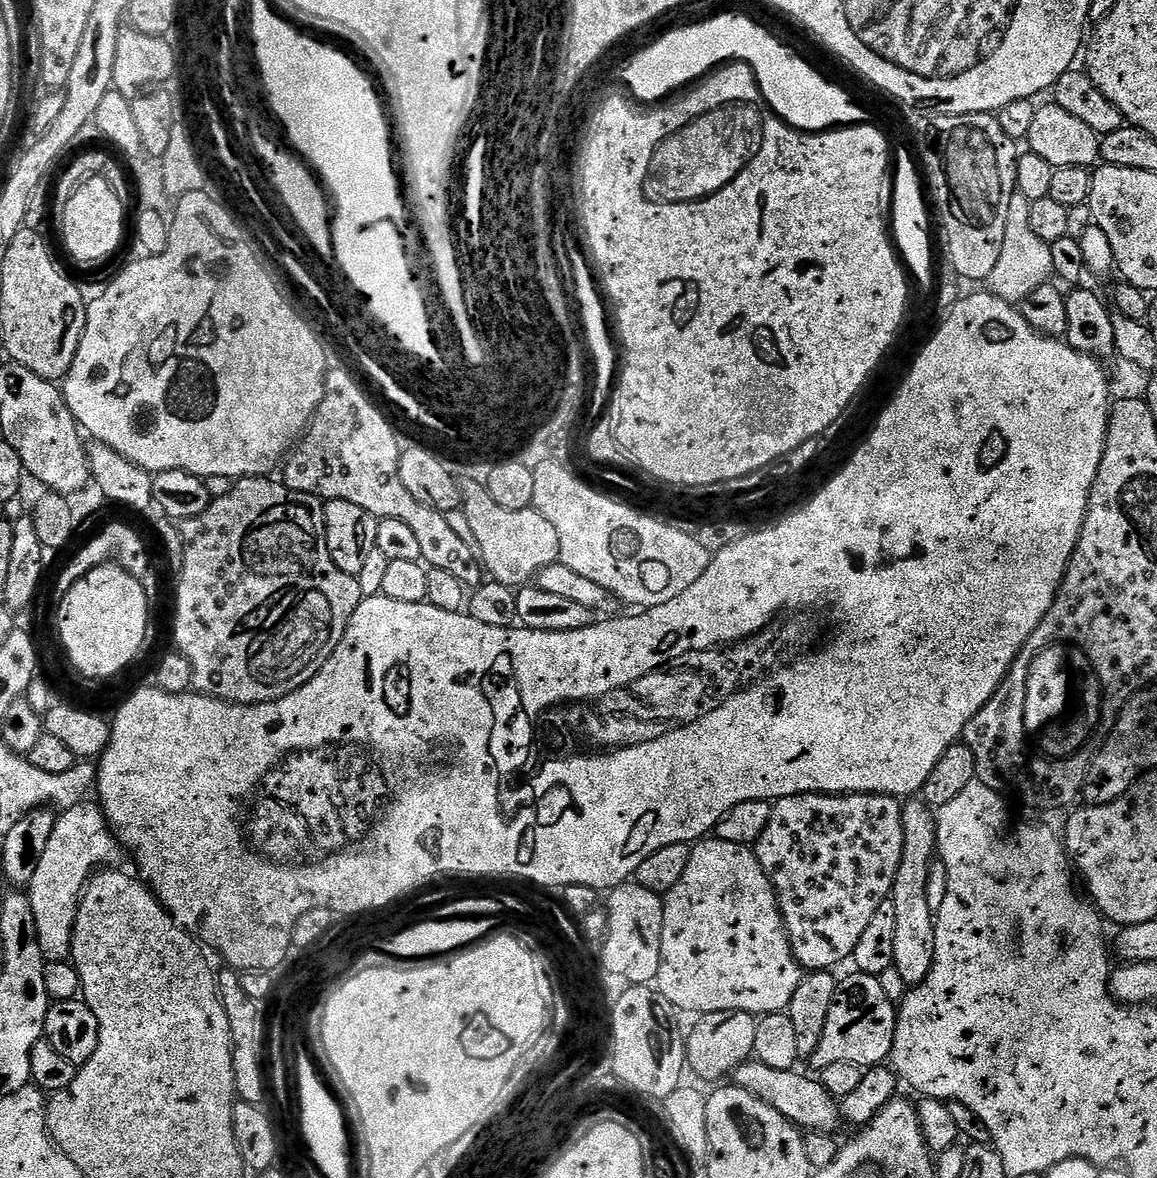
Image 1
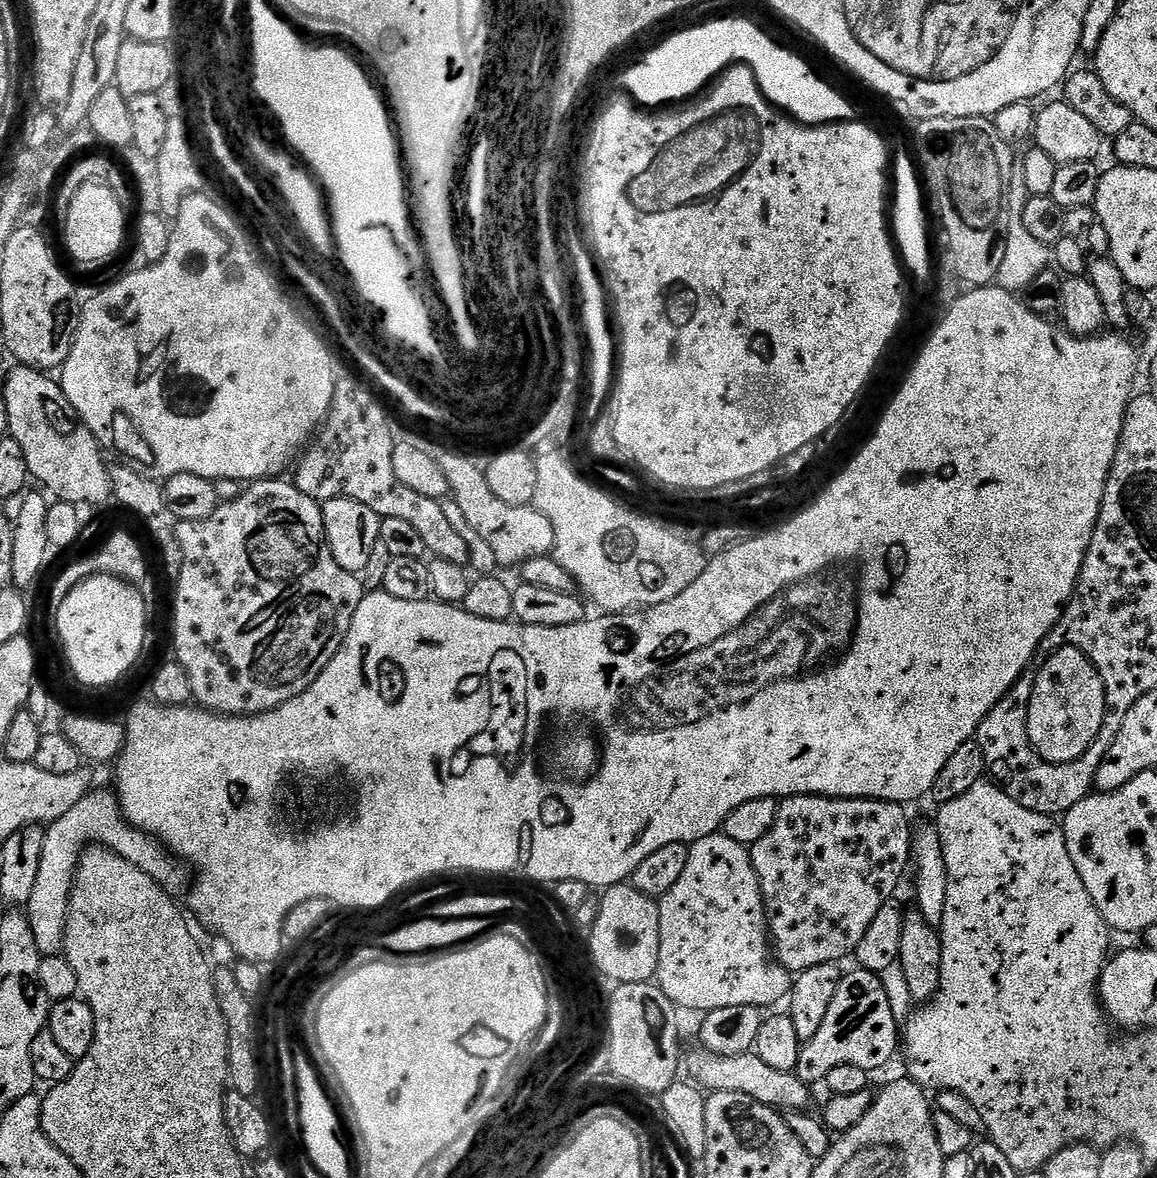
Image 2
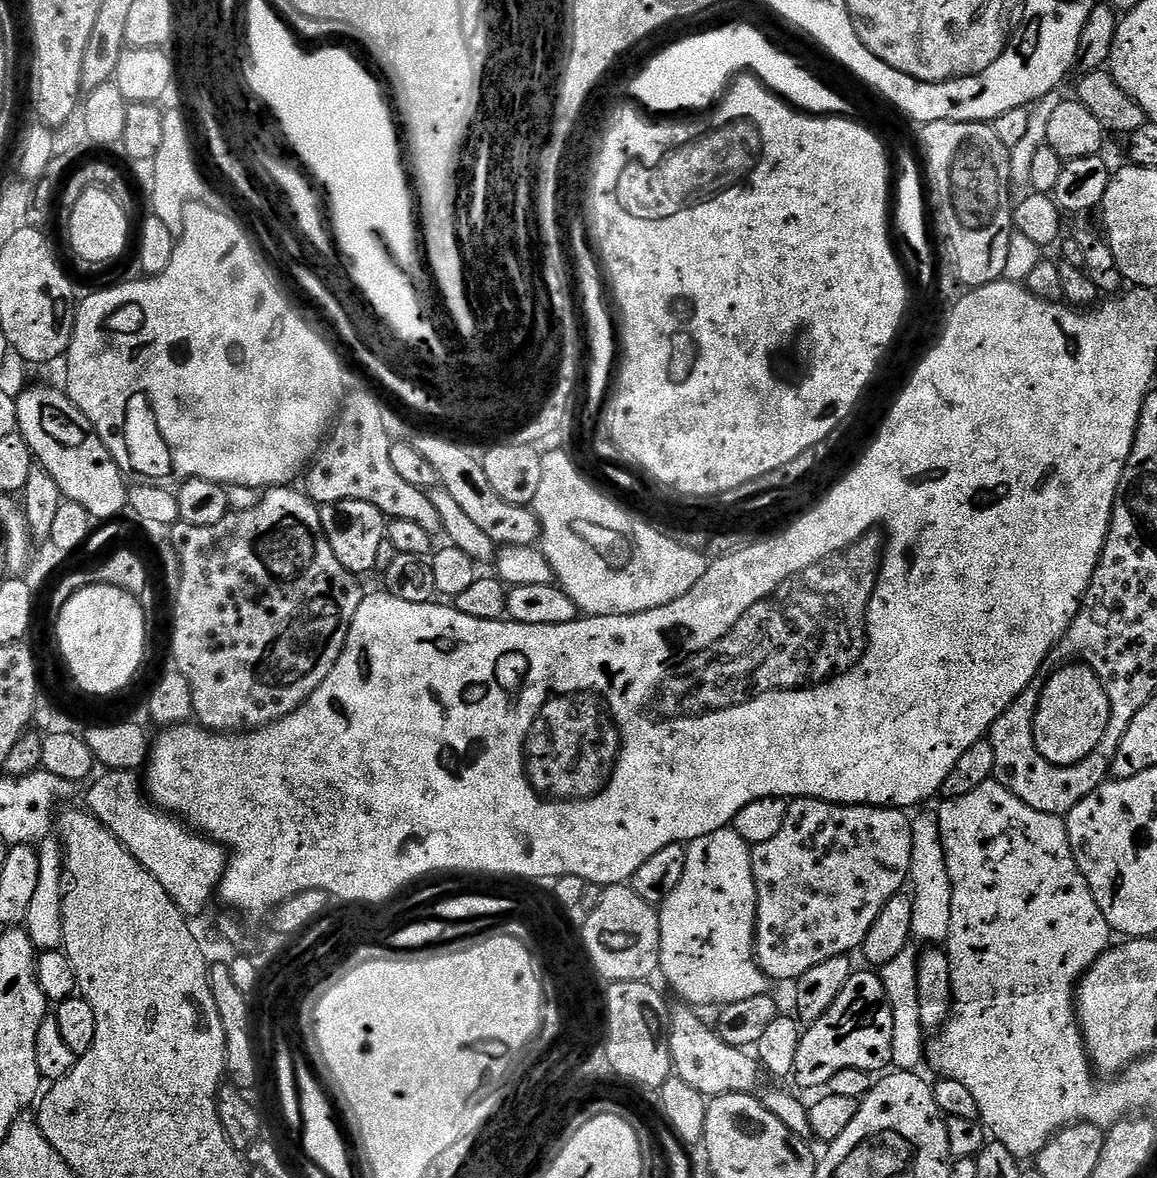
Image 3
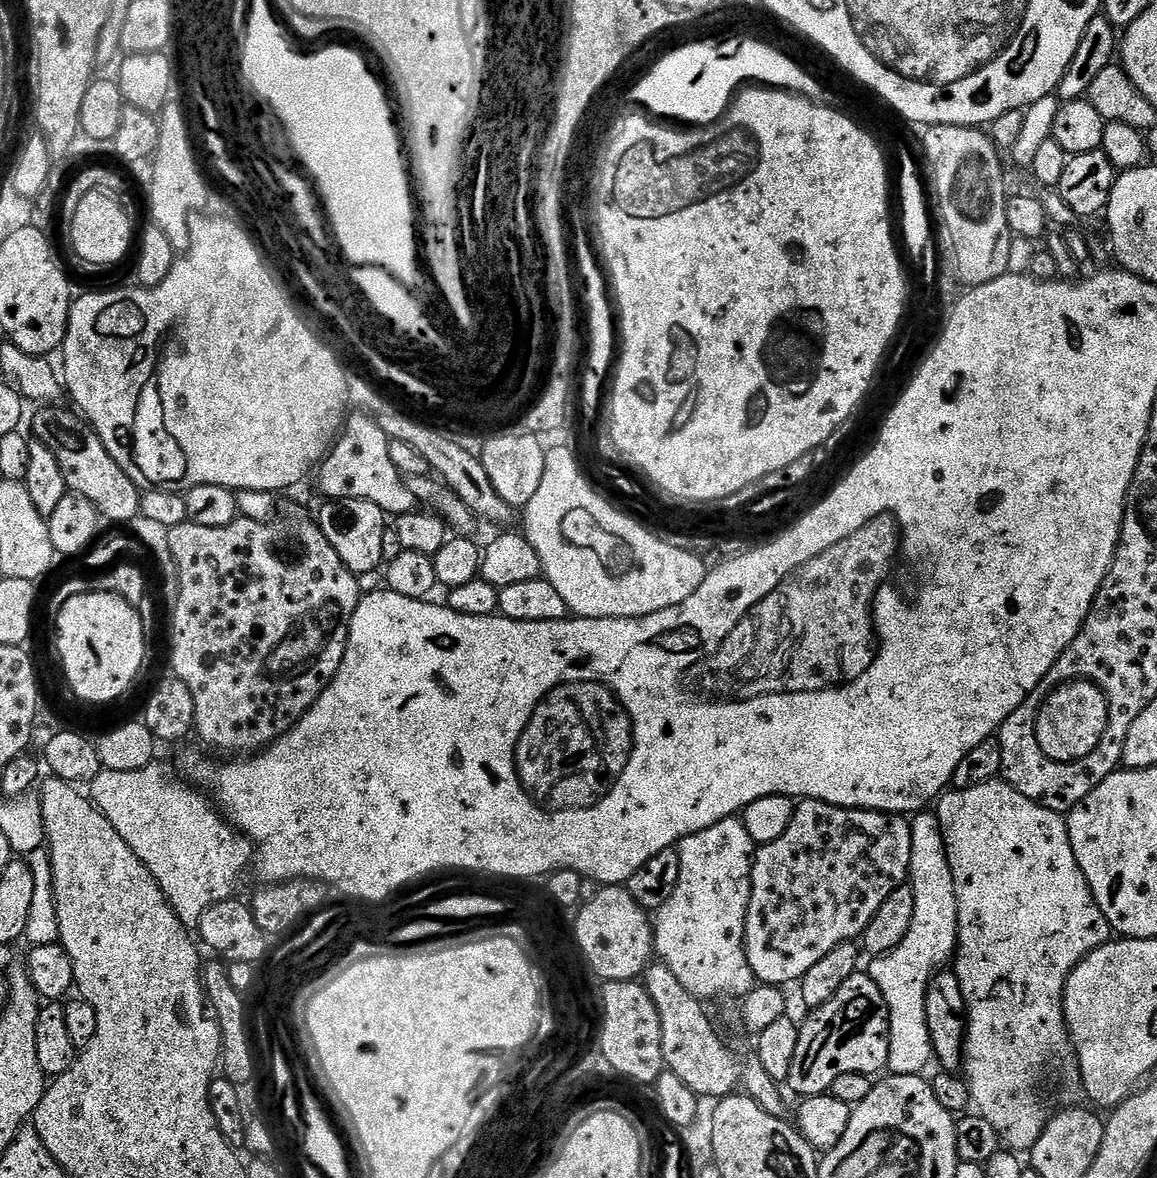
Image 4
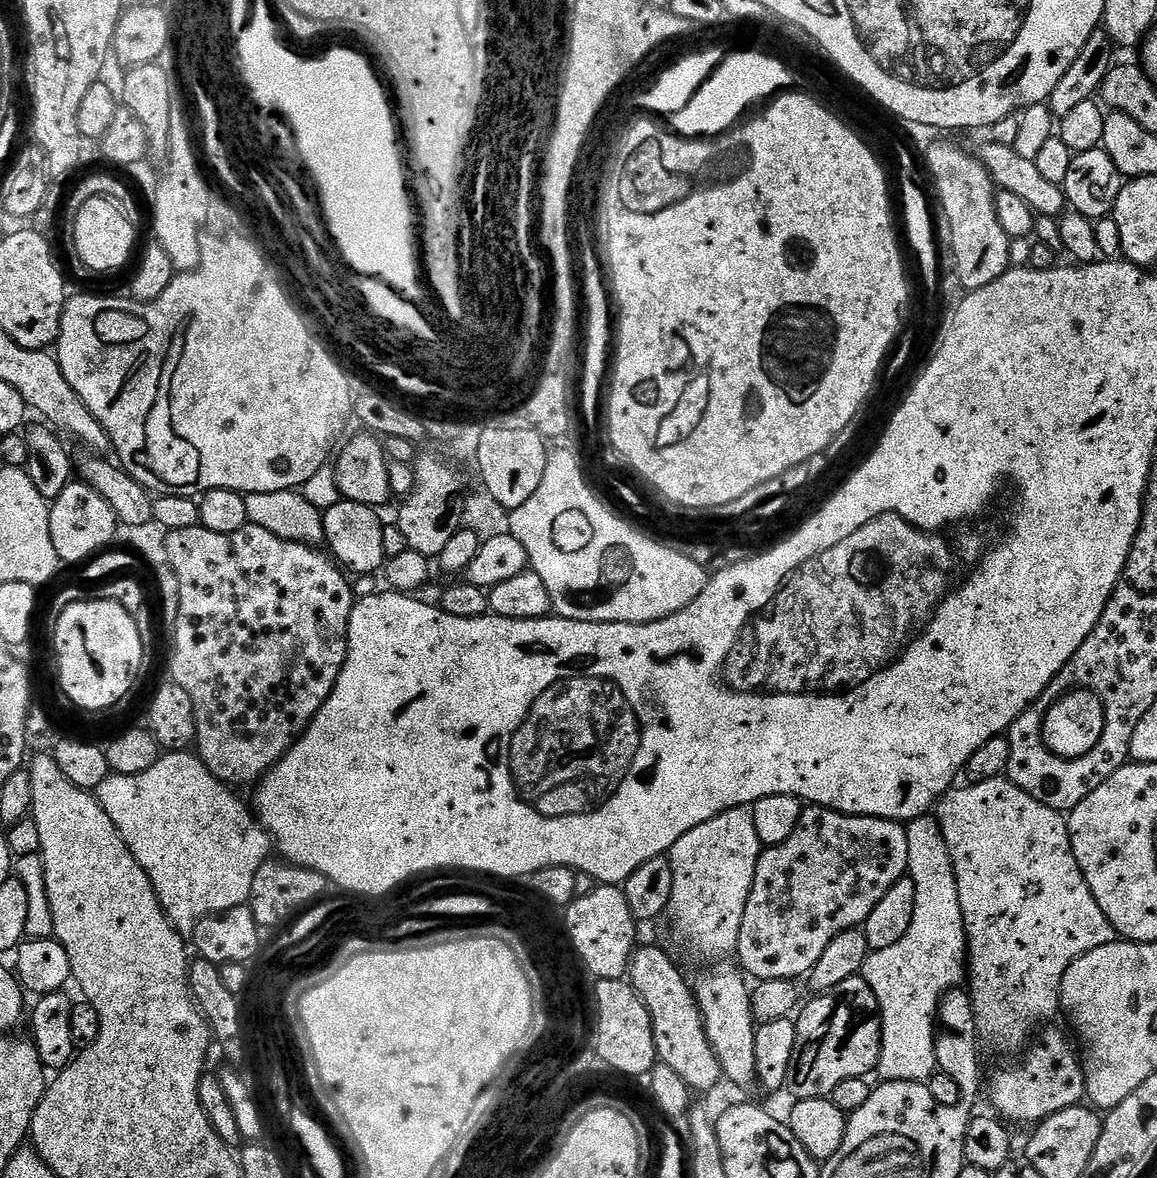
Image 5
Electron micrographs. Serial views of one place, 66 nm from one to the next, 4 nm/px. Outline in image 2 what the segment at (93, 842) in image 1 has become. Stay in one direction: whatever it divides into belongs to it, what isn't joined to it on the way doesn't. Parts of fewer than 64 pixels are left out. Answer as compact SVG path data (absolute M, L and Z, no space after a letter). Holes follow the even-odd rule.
M115 791L87 792L78 806L71 807L62 818L49 823L44 833L42 866L38 866L38 879L34 882L34 891L26 906L30 930L34 930L34 942L38 942L41 957L63 953L72 879L80 865L80 853L92 845L109 848L114 854L126 858L126 862L138 866L142 874L150 874L150 878L154 878L154 882L161 884L169 894L183 893L189 887L189 869L179 859L173 858L159 840L140 832L124 819Z

